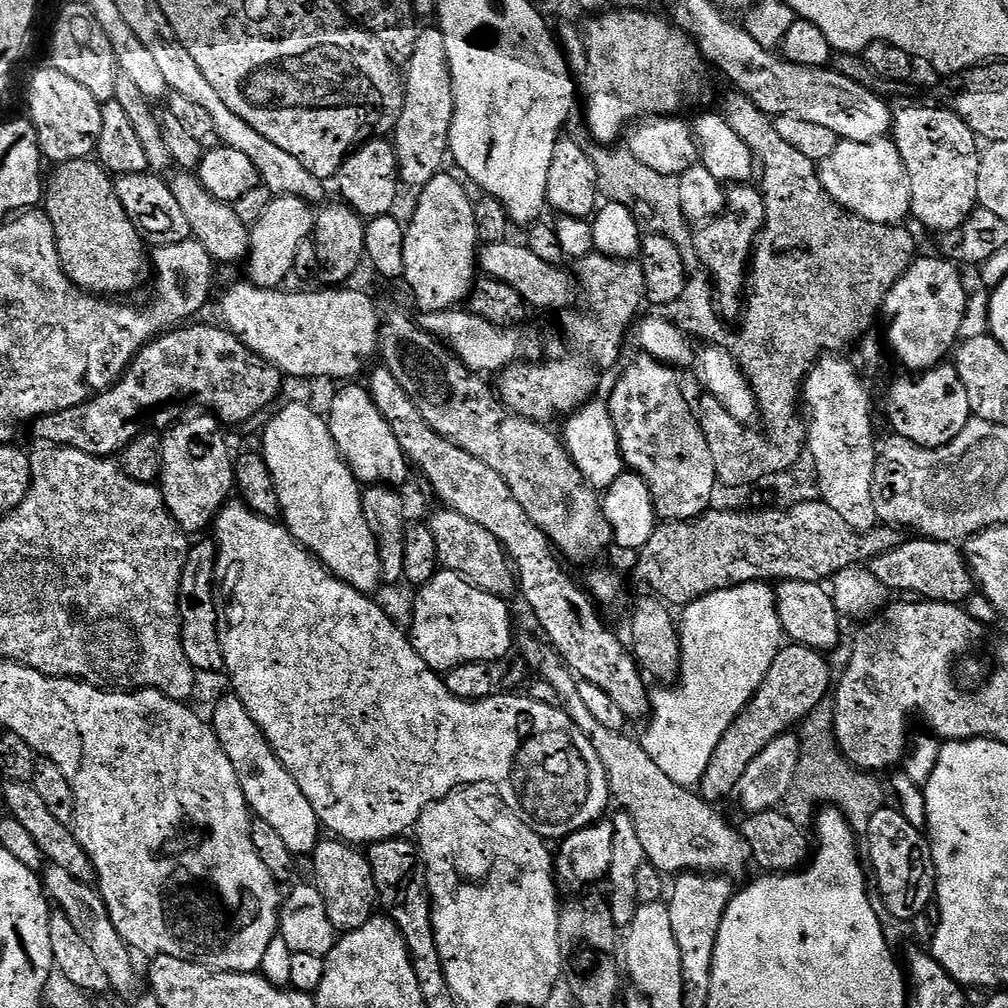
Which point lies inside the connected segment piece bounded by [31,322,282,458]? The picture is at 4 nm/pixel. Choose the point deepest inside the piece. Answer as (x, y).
(210, 367)

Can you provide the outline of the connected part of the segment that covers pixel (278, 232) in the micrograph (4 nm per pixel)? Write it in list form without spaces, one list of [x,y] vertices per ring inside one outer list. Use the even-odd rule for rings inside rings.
[[[278,196],[266,206],[266,214],[251,225],[248,242],[247,279],[258,288],[280,288],[287,276],[293,275],[294,258],[300,243],[312,236],[314,212],[309,201],[299,200],[297,196]]]

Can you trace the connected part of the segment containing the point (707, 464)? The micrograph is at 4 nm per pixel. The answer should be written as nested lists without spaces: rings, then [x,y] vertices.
[[[640,354],[637,357],[637,360],[623,365],[624,373],[617,378],[612,393],[606,397],[610,418],[618,434],[620,453],[625,465],[648,484],[656,515],[661,521],[694,520],[713,507],[712,495],[718,489],[714,458],[710,458],[710,446],[706,446],[706,438],[700,429],[693,405],[691,408],[684,401],[684,392],[680,389],[679,378],[676,377],[677,369],[660,363],[652,356]]]

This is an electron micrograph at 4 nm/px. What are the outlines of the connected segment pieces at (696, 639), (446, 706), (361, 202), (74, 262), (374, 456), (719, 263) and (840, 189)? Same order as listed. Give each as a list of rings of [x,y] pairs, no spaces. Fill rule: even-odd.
[[[764,582],[719,588],[687,605],[683,612],[684,617],[680,616],[678,620],[681,650],[678,683],[657,687],[651,693],[650,719],[647,721],[648,729],[642,735],[642,743],[646,754],[654,758],[658,770],[662,770],[666,778],[674,778],[674,782],[684,788],[692,788],[699,785],[702,774],[706,774],[706,766],[710,766],[710,756],[714,754],[714,746],[722,742],[722,734],[730,730],[750,698],[754,698],[758,686],[762,686],[770,670],[770,662],[774,662],[780,653],[782,629],[776,613],[775,591]]]
[[[228,502],[224,505],[219,513],[217,513],[214,521],[214,539],[216,541],[216,613],[218,614],[218,634],[220,635],[220,645],[222,646],[222,654],[224,655],[224,666],[226,669],[226,676],[232,679],[231,691],[241,700],[242,705],[246,706],[246,710],[257,723],[258,729],[266,738],[266,742],[272,747],[274,754],[280,760],[282,766],[291,774],[298,786],[301,787],[302,793],[306,796],[308,802],[314,808],[314,814],[321,825],[325,829],[328,828],[333,837],[339,838],[341,841],[347,842],[352,846],[367,846],[369,844],[377,844],[380,840],[395,840],[403,837],[405,834],[411,833],[416,827],[416,823],[420,821],[420,815],[423,814],[424,809],[428,808],[431,804],[436,803],[437,800],[444,800],[451,792],[457,791],[461,786],[484,786],[489,780],[493,784],[491,787],[494,789],[495,795],[499,796],[502,803],[513,814],[518,817],[523,824],[530,826],[530,830],[534,830],[539,836],[543,836],[545,841],[560,842],[575,832],[579,832],[584,827],[589,827],[599,821],[604,811],[607,810],[608,804],[610,805],[610,793],[608,790],[608,779],[606,778],[606,770],[602,766],[602,762],[598,758],[598,754],[594,754],[594,746],[590,742],[590,738],[585,734],[581,728],[568,717],[567,712],[563,707],[555,708],[554,706],[543,705],[542,702],[534,701],[528,694],[522,696],[500,696],[501,694],[493,694],[484,700],[463,700],[462,698],[454,698],[454,694],[450,694],[450,690],[445,686],[443,679],[437,673],[432,671],[432,668],[426,662],[422,662],[422,658],[416,652],[416,648],[412,645],[411,639],[406,635],[405,629],[390,619],[381,608],[381,605],[375,600],[372,601],[371,595],[354,590],[349,584],[342,582],[336,576],[333,576],[307,548],[299,544],[296,539],[288,533],[288,529],[284,527],[283,523],[267,520],[258,514],[254,514],[242,502]]]
[[[391,139],[367,140],[355,152],[351,152],[344,159],[343,166],[336,172],[335,184],[337,190],[340,191],[339,199],[356,211],[359,216],[373,220],[379,216],[393,215],[392,207],[395,206],[400,192],[402,193],[402,185],[396,147],[392,145]]]
[[[76,159],[70,162],[55,165],[53,172],[48,180],[45,181],[45,190],[42,197],[42,210],[47,214],[51,220],[51,225],[54,226],[55,244],[58,246],[59,264],[63,268],[63,272],[70,278],[72,284],[79,286],[84,292],[89,292],[92,295],[99,296],[119,296],[118,294],[126,294],[130,290],[137,288],[140,280],[148,275],[148,248],[144,240],[134,228],[133,223],[129,220],[129,215],[122,207],[122,202],[118,199],[115,181],[113,177],[105,171],[103,167],[93,159]]]
[[[344,386],[340,393],[332,400],[332,413],[327,413],[328,429],[338,446],[341,456],[348,463],[348,469],[353,472],[361,485],[386,484],[389,486],[401,486],[408,480],[410,465],[404,452],[398,446],[398,438],[394,438],[394,430],[390,430],[390,424],[382,418],[378,406],[374,406],[372,395],[367,387],[352,388],[356,386]]]
[[[737,184],[727,189],[723,212],[715,220],[699,225],[692,233],[692,252],[700,259],[701,266],[708,268],[704,270],[712,281],[716,306],[725,321],[735,321],[741,315],[750,257],[764,228],[765,218],[766,206],[759,187]]]
[[[891,139],[859,144],[841,140],[830,158],[819,161],[820,181],[830,198],[846,211],[879,224],[900,224],[912,210],[910,178]]]

